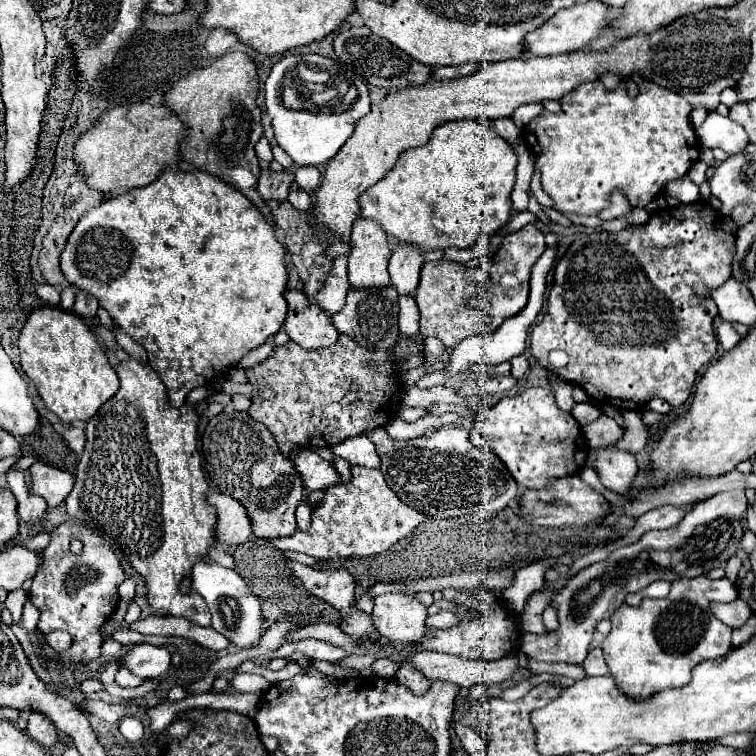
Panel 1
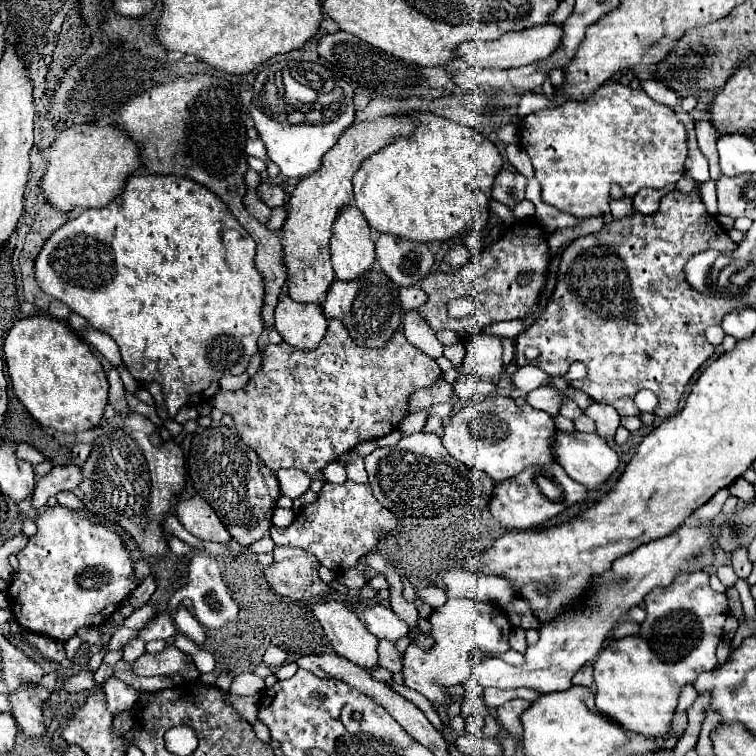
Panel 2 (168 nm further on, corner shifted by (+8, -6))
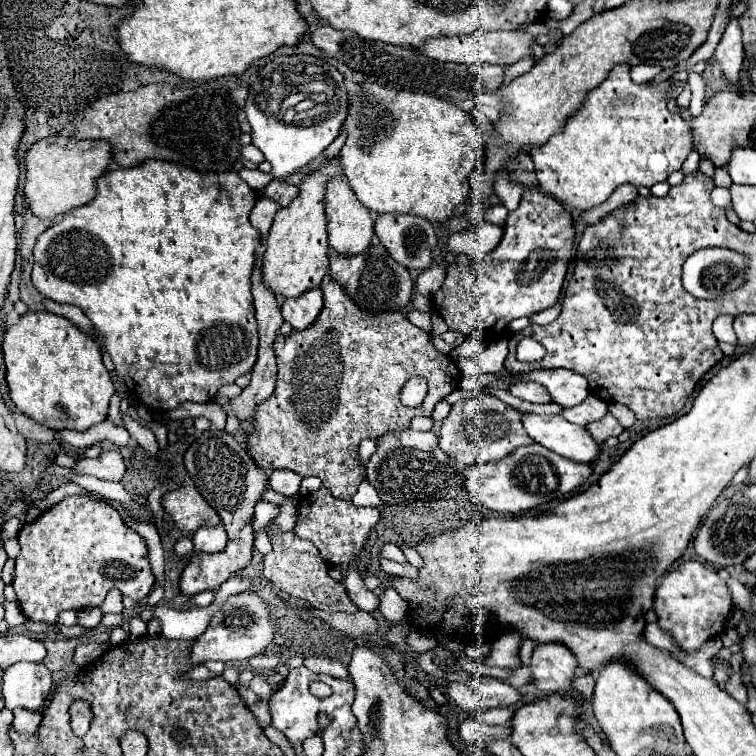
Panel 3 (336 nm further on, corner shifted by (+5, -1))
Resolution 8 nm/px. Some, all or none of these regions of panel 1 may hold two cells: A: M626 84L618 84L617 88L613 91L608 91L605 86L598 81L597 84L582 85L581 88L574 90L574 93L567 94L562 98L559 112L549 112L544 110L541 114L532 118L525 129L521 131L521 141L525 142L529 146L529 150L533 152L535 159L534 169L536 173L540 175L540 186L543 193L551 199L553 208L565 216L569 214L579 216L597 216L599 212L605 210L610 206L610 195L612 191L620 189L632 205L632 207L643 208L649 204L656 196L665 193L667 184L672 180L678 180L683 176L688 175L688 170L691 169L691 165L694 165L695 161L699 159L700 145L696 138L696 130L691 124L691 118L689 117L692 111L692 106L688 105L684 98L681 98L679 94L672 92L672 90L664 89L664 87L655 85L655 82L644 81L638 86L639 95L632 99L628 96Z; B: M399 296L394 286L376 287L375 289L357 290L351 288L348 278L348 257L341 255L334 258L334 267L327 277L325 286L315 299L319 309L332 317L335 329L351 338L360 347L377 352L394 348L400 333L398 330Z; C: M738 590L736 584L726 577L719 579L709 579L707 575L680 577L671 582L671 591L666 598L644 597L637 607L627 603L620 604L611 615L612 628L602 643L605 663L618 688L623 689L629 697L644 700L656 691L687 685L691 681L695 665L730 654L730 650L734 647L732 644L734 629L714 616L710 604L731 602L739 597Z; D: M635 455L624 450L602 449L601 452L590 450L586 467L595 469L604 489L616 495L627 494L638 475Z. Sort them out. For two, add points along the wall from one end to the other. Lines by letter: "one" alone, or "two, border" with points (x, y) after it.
A: one
B: two, border (350, 287), (346, 294), (345, 303), (332, 317)
C: one
D: one

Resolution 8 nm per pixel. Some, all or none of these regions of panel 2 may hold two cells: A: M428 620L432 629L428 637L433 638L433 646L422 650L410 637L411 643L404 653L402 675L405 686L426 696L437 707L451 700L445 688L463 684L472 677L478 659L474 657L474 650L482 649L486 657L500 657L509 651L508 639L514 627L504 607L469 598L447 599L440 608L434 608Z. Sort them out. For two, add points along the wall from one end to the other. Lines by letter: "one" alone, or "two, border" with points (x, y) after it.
A: one

